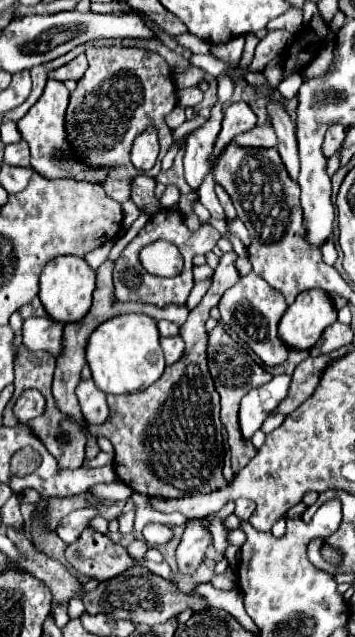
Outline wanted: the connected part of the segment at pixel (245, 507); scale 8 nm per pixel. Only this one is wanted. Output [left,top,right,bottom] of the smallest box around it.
[234,498,256,520]

